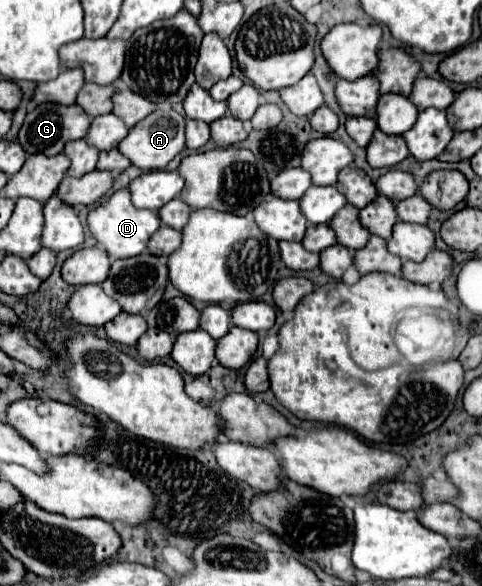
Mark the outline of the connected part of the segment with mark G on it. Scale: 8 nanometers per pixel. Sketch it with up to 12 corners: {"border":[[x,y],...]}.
{"border":[[39,104],[27,112],[19,144],[55,156],[85,138],[81,106]]}

